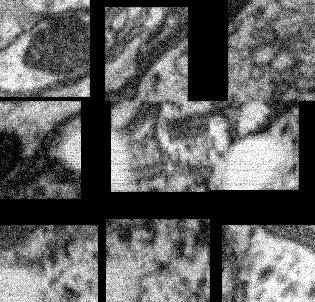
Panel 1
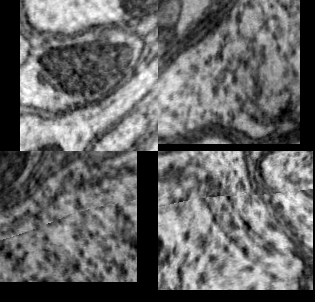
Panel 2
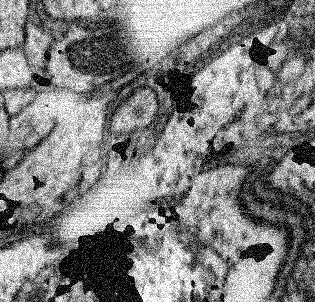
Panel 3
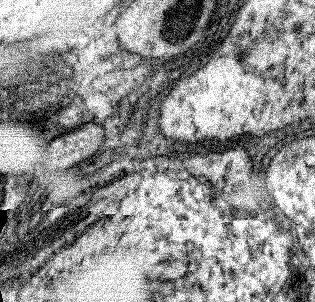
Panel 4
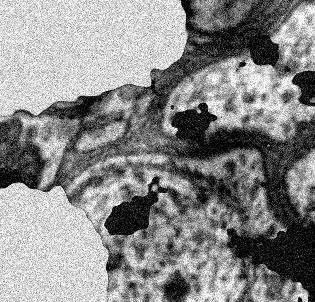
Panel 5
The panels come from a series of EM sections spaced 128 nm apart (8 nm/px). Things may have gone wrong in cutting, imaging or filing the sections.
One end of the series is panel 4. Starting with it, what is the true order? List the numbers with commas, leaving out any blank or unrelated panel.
4, 5, 2, 1, 3

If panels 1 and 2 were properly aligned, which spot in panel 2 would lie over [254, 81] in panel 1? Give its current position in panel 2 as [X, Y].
[219, 105]

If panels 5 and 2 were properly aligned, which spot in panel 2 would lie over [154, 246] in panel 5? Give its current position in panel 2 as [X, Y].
[207, 234]

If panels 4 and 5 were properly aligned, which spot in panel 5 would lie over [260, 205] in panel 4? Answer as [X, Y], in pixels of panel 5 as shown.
[283, 205]

